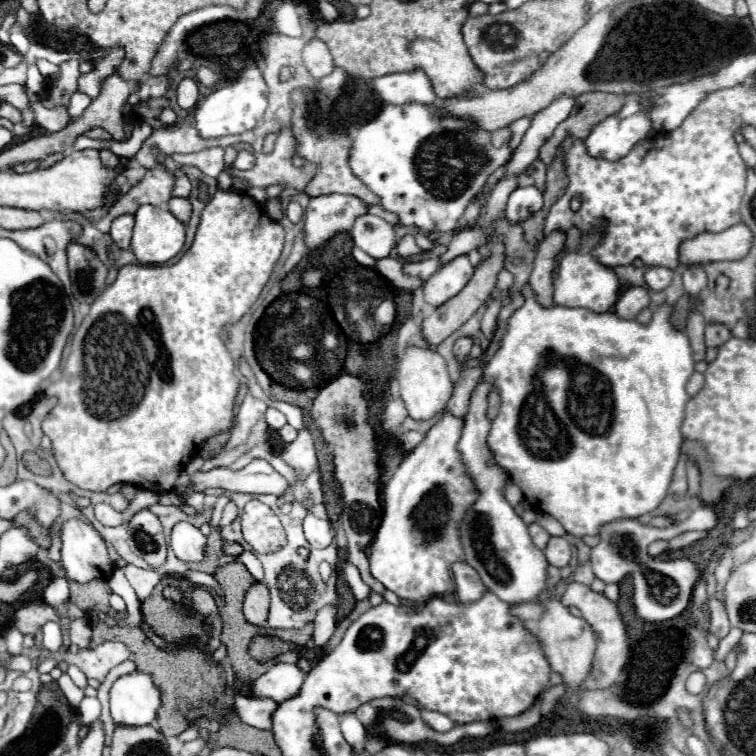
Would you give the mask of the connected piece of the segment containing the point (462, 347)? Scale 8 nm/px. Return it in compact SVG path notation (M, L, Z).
M464 336L464 338L458 338L458 340L456 340L456 344L454 344L454 354L456 354L456 358L458 358L458 362L460 362L460 364L464 364L464 358L468 356L468 352L470 352L472 344L474 344L474 340L472 340L472 338L468 338L468 336Z

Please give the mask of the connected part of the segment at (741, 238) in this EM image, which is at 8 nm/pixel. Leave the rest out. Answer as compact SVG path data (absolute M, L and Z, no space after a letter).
M736 224L724 232L702 232L680 244L680 264L694 266L714 260L740 260L752 246L752 232L746 224Z

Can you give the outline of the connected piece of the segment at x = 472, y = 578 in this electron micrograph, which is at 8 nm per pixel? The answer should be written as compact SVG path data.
M456 562L452 566L454 570L454 578L456 578L456 600L462 604L472 604L476 600L480 600L480 596L484 594L484 584L478 576L478 572L464 564L464 562Z

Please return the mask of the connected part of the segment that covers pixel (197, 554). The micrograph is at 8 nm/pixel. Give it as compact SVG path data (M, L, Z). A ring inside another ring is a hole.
M180 522L172 530L170 548L184 562L202 562L206 552L206 536L188 522Z

